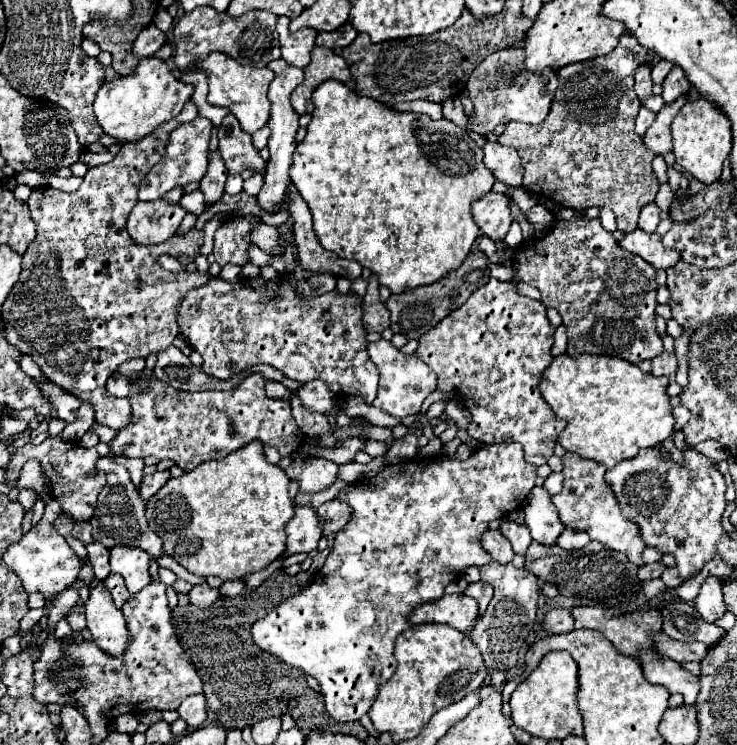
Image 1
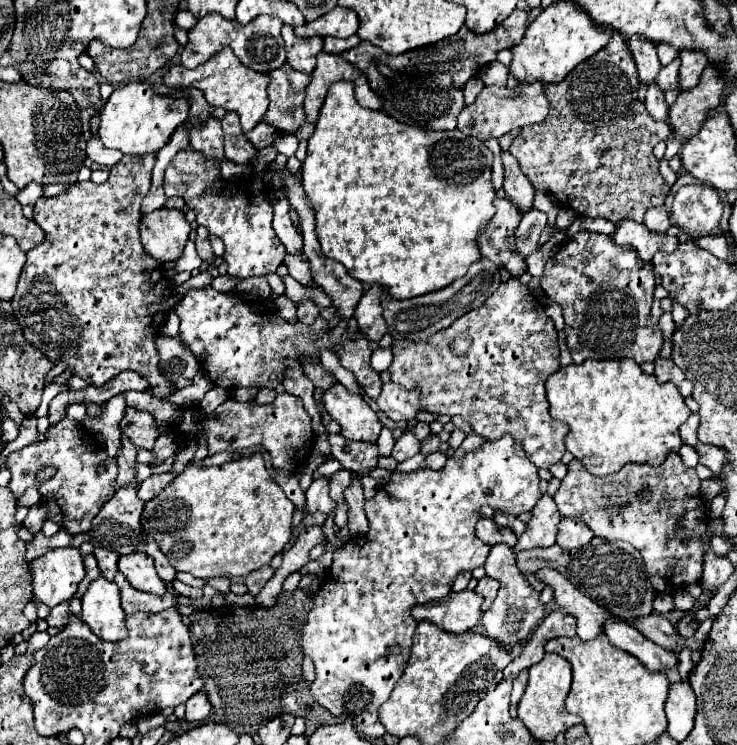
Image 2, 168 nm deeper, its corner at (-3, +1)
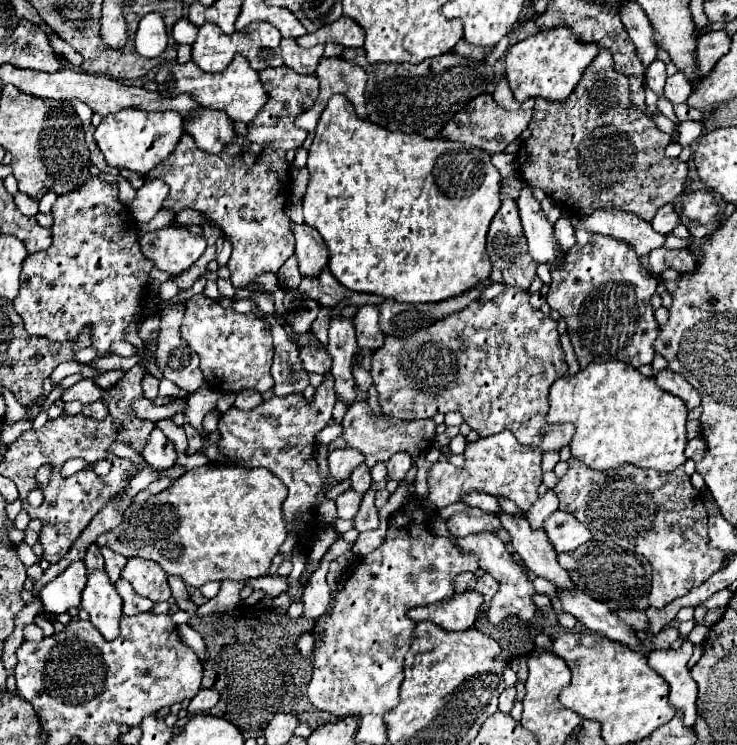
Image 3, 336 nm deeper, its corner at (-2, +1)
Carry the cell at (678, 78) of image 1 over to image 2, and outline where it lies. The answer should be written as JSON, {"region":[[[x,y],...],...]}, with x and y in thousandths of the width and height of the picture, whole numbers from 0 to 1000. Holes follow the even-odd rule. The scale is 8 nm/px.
{"region":[[[929,67],[924,70],[924,121],[935,121],[946,115],[951,97],[962,86],[962,78],[957,70],[948,67]]]}

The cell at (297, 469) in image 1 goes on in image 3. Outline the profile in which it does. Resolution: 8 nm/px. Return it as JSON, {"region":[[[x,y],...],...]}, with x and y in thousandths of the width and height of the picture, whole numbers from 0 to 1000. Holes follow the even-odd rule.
{"region":[[[478,655],[467,658],[459,668],[456,668],[456,682],[459,682],[459,695],[480,695],[483,685],[486,685],[486,677],[488,677],[491,666],[483,663]]]}

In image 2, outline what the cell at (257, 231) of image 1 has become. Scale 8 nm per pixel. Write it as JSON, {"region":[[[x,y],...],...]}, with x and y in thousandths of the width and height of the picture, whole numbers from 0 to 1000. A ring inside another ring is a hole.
{"region":[[[387,344],[387,357],[392,360],[392,368],[408,381],[408,384],[427,384],[427,376],[422,370],[422,357],[408,344]]]}

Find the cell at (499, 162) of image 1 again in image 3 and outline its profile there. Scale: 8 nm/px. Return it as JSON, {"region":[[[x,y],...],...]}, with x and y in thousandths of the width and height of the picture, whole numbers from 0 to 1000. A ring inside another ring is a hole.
{"region":[[[708,244],[706,263],[700,268],[706,282],[706,295],[711,306],[711,317],[716,322],[716,338],[727,352],[741,354],[757,354],[763,349],[763,336],[757,333],[757,325],[749,314],[749,301],[741,295],[733,271],[722,263],[722,252]]]}

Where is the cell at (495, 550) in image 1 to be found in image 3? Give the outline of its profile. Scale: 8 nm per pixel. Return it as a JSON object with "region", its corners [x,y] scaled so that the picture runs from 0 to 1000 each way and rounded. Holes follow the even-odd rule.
{"region":[[[638,682],[632,687],[616,690],[613,695],[608,695],[608,711],[616,719],[638,719],[638,717],[649,717],[649,714],[670,714],[676,709],[681,709],[676,693],[662,690],[657,685],[649,682]]]}

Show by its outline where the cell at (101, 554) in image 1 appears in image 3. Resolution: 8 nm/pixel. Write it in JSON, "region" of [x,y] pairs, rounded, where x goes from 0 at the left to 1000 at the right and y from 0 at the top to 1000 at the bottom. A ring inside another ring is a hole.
{"region":[[[141,733],[141,736],[138,736],[138,746],[141,746],[141,754],[144,754],[141,768],[149,773],[149,779],[152,779],[152,781],[157,781],[157,779],[163,776],[163,768],[166,768],[168,757],[171,757],[171,749],[168,749],[166,744],[152,741],[147,733]]]}

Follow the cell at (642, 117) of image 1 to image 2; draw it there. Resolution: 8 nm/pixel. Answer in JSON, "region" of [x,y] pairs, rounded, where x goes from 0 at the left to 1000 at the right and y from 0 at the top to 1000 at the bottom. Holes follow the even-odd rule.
{"region":[[[886,107],[886,113],[878,121],[878,132],[875,132],[875,142],[878,150],[889,158],[889,161],[905,161],[908,156],[908,142],[902,137],[902,123],[891,115],[891,110]]]}

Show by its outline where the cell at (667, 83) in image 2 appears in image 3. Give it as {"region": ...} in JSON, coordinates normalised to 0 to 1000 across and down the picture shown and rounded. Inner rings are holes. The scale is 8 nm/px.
{"region":[[[917,97],[915,102],[909,102],[904,107],[904,118],[901,118],[901,129],[912,137],[912,140],[925,140],[931,137],[931,132],[939,123],[939,113],[936,107],[931,107],[928,97]]]}

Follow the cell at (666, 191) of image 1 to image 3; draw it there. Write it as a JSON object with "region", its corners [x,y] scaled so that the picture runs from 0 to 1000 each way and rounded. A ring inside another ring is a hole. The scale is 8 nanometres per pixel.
{"region":[[[923,164],[920,166],[920,193],[925,196],[925,199],[931,199],[931,196],[936,196],[942,188],[947,188],[947,183],[953,180],[953,174],[955,174],[955,169],[950,166],[950,164]]]}

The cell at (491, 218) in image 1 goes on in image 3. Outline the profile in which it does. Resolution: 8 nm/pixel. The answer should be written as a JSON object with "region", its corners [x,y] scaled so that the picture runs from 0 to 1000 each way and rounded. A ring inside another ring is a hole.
{"region":[[[681,260],[681,277],[673,285],[673,290],[665,301],[665,309],[662,309],[662,344],[665,344],[665,352],[668,352],[668,365],[665,365],[668,379],[684,376],[687,384],[716,389],[719,379],[727,370],[727,352],[716,341],[716,330],[714,330],[714,319],[711,319],[711,311],[708,311],[703,279],[700,279],[697,268],[687,260]]]}

